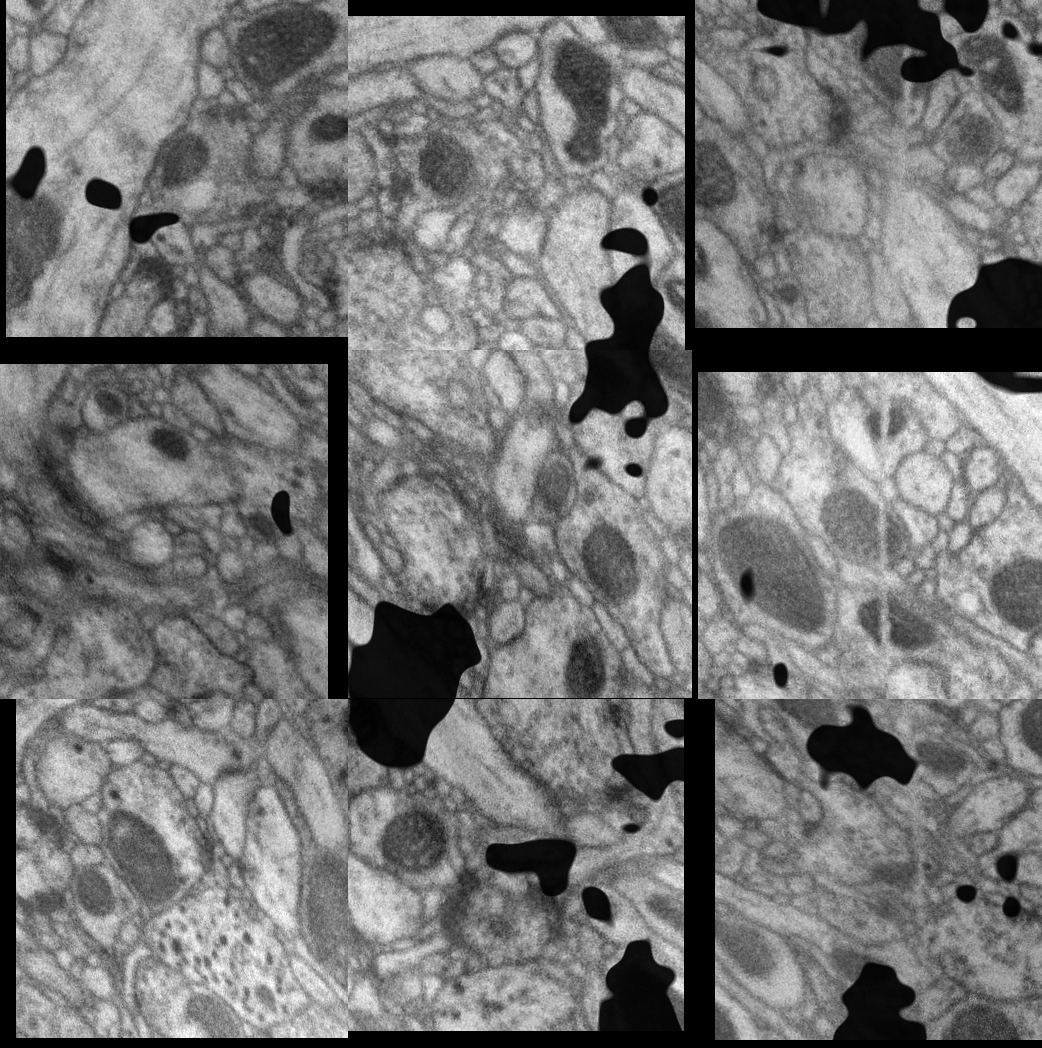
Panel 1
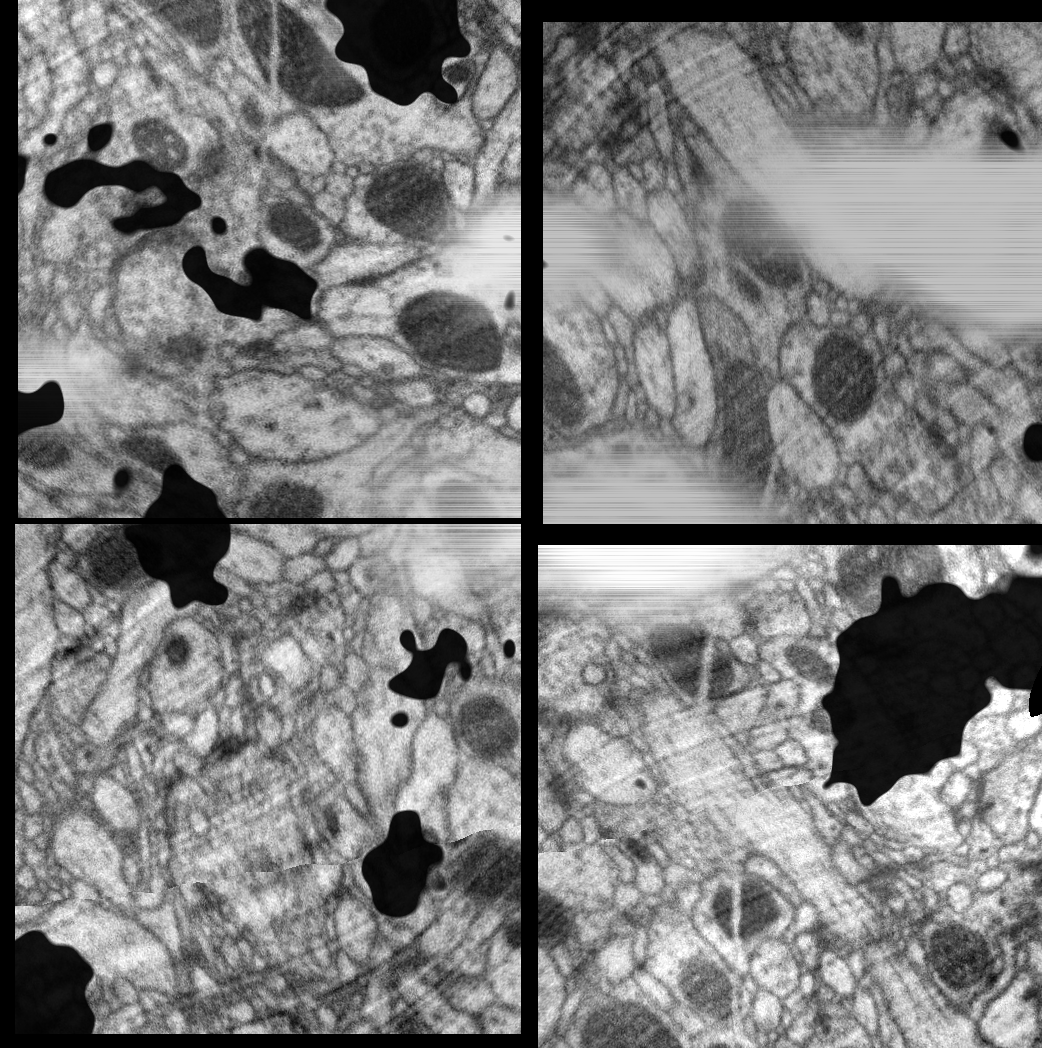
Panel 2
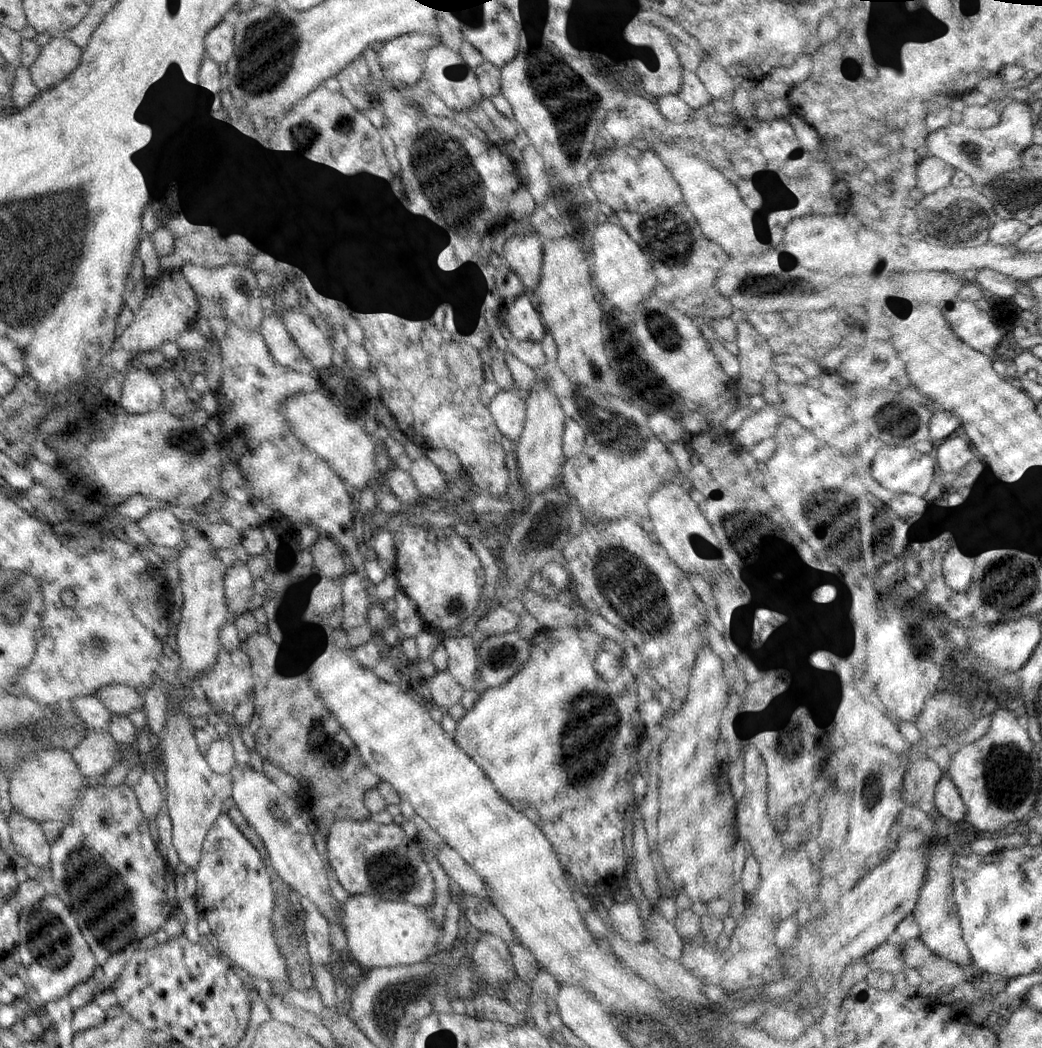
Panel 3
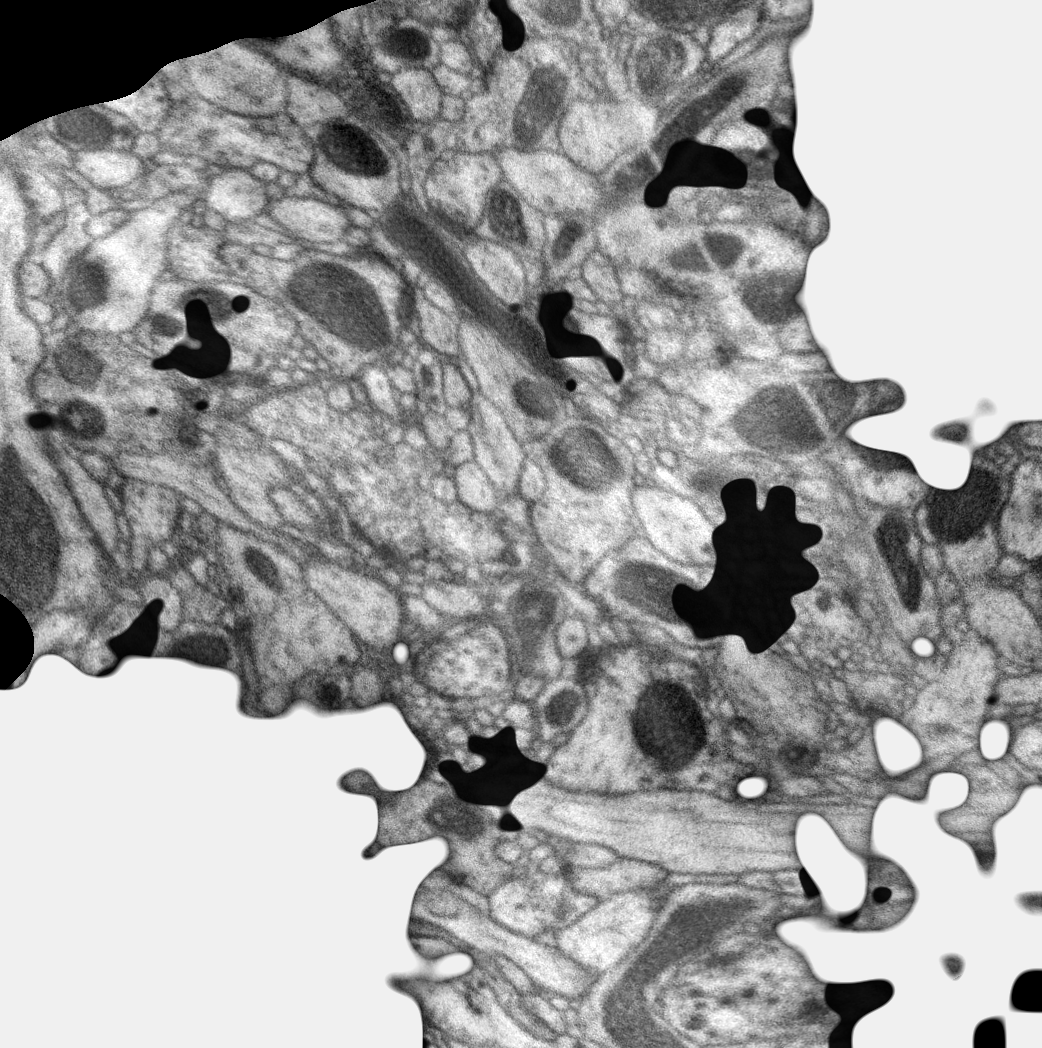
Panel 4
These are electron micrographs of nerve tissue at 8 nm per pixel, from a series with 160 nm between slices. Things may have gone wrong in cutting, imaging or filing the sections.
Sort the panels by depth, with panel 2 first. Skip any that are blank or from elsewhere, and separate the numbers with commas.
2, 1, 3, 4

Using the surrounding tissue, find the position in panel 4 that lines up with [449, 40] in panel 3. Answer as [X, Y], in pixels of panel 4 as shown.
[257, 182]

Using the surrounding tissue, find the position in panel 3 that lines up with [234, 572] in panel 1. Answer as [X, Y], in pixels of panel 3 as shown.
[242, 565]

